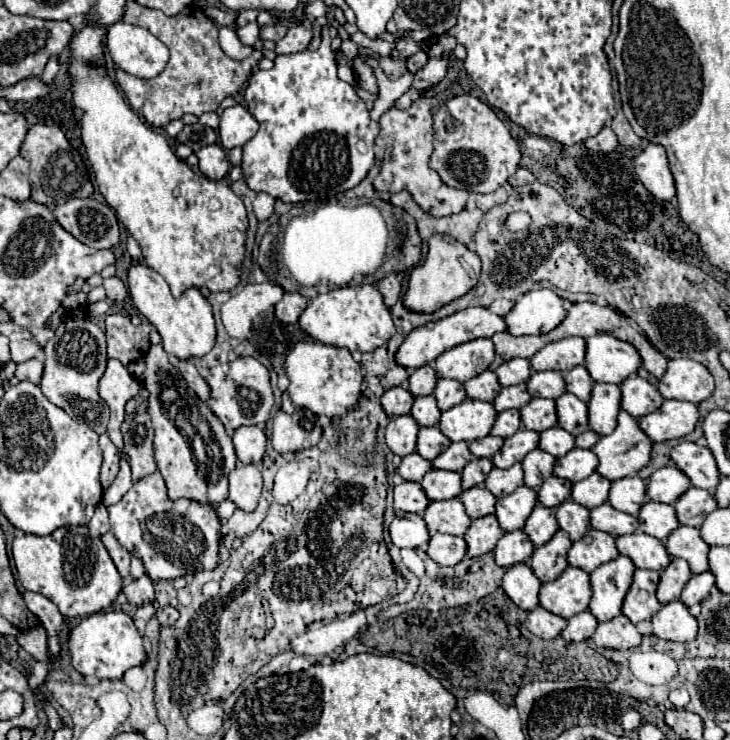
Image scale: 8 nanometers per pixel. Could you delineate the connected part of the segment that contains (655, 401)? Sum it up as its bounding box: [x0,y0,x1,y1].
[621,374,663,418]

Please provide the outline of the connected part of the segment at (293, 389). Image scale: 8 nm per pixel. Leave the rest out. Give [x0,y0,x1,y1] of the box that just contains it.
[285,342,363,418]

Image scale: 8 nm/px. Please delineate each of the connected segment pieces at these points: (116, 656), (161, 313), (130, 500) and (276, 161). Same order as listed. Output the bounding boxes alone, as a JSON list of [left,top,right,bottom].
[[69,610,147,680],[127,264,217,360],[109,470,223,580],[241,24,379,204]]

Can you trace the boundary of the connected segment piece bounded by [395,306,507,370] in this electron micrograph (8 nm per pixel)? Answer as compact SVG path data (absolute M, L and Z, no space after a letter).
M467 308L467 310L461 310L461 312L455 312L443 320L439 320L435 324L435 328L415 328L407 338L405 342L401 344L399 352L397 352L397 362L409 370L413 368L421 368L425 364L431 364L437 360L439 354L451 350L453 346L459 346L463 342L469 342L469 340L475 340L475 338L491 338L493 334L497 332L505 332L507 330L507 324L503 320L503 316L497 316L493 314L489 308Z

